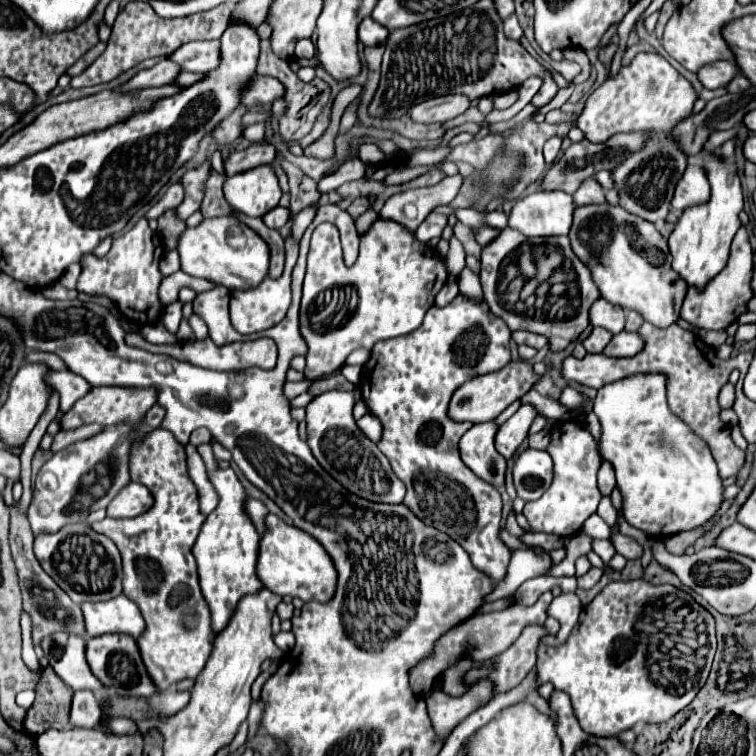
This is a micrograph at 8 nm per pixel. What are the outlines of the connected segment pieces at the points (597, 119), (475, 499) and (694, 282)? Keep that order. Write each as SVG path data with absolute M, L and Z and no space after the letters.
M638 53L630 65L622 67L616 75L610 75L596 91L586 101L586 109L578 119L578 127L582 129L584 137L592 143L602 143L616 133L632 133L632 131L648 131L652 133L646 139L646 145L638 153L630 153L620 165L612 169L612 179L614 179L614 189L618 191L620 197L620 207L646 219L646 221L664 221L668 211L670 211L670 201L676 189L676 183L680 181L682 173L686 171L686 153L678 149L678 143L674 141L674 125L678 121L690 117L694 103L698 95L694 93L692 85L686 81L683 75L680 75L660 53Z
M458 293L456 299L450 301L446 307L430 307L424 323L414 333L376 341L360 377L362 399L384 427L378 449L388 457L394 473L404 481L408 489L402 503L410 511L414 511L416 517L422 519L426 525L434 525L436 529L450 535L456 543L460 543L470 555L474 567L492 577L494 583L504 579L512 555L512 551L498 539L498 529L502 521L502 499L490 483L474 477L474 473L462 463L458 453L458 441L472 427L472 423L458 423L450 419L448 403L452 393L468 379L500 371L510 361L508 343L510 329L502 319L490 313L486 301L470 299Z
M706 153L704 167L706 167L708 181L712 187L710 201L704 205L686 209L668 239L674 271L680 275L682 281L686 281L688 287L696 287L698 291L702 291L706 287L706 283L710 283L712 277L724 269L724 265L728 261L732 237L736 235L736 229L740 227L738 213L744 207L744 197L742 197L740 179L736 175L736 165L724 163L724 161L720 161L718 155Z

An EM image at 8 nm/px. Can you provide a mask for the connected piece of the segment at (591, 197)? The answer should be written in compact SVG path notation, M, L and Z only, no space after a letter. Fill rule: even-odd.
M586 179L578 187L578 191L572 195L576 205L588 205L588 203L606 203L604 199L604 189L596 179Z

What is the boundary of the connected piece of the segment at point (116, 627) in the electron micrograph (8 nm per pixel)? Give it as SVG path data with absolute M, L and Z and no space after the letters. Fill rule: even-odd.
M118 595L100 603L86 601L86 605L80 607L88 637L98 637L104 633L128 633L138 639L146 627L140 609L126 595Z

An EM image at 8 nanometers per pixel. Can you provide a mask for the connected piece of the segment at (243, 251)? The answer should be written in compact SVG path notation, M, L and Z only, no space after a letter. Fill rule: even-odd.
M210 217L196 227L186 227L186 231L178 239L176 251L180 255L180 265L184 273L208 279L216 285L224 285L234 291L258 287L268 275L270 265L268 245L260 239L258 233L254 233L236 217ZM236 235L244 237L242 245L238 245L240 241L234 241Z

